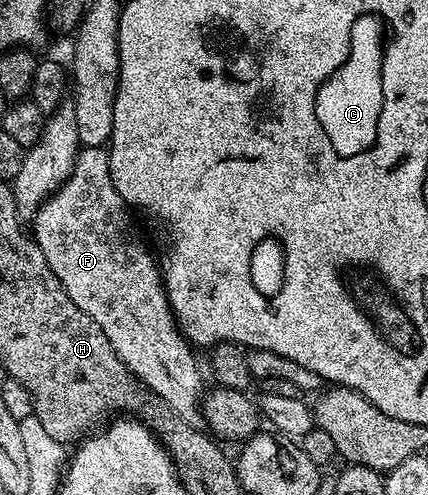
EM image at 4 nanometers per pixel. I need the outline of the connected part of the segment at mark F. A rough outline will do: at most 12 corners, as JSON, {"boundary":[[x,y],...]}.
{"boundary":[[107,151],[36,211],[50,270],[166,408],[204,380]]}

